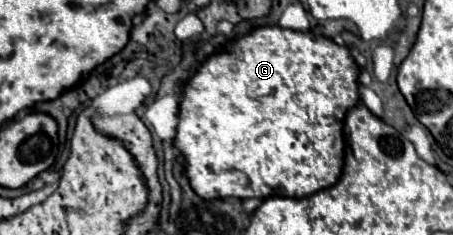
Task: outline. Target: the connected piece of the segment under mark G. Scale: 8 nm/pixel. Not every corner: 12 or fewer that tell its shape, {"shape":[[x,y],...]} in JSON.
{"shape":[[259,27],[185,85],[203,199],[337,185],[347,45]]}

